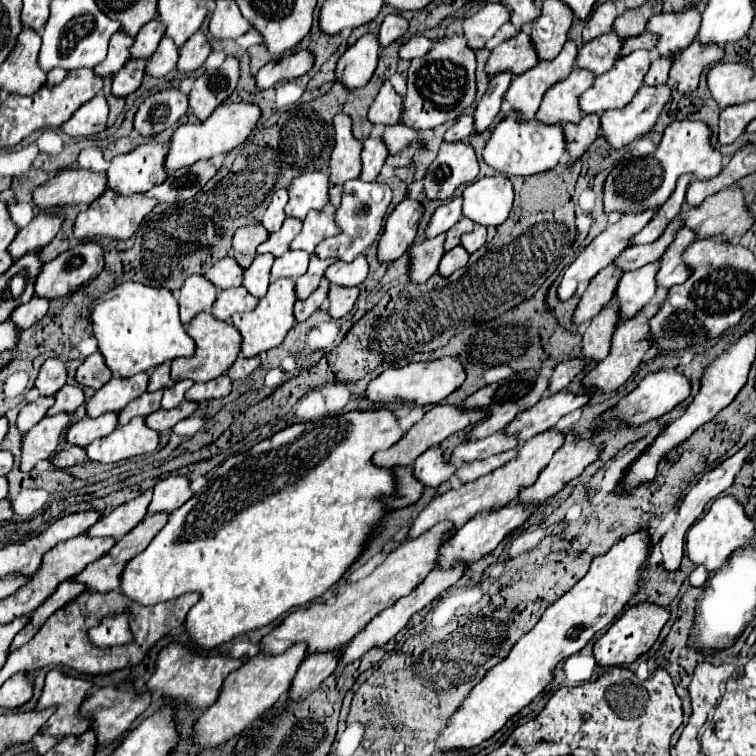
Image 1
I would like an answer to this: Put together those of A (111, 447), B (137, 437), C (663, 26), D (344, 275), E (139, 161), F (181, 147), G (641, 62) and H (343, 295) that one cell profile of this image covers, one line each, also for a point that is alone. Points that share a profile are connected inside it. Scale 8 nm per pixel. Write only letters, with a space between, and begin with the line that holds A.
A B
C
D
E
F
G
H

